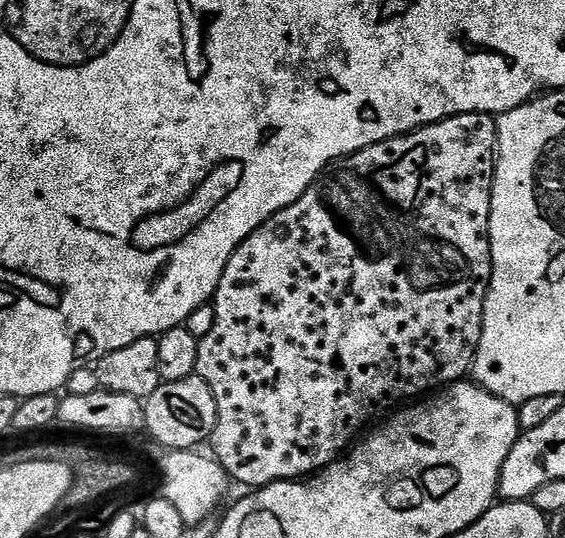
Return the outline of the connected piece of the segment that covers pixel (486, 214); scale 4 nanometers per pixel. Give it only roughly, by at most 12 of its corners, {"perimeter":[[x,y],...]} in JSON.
{"perimeter":[[495,116],[333,164],[198,340],[235,484],[471,374]]}

